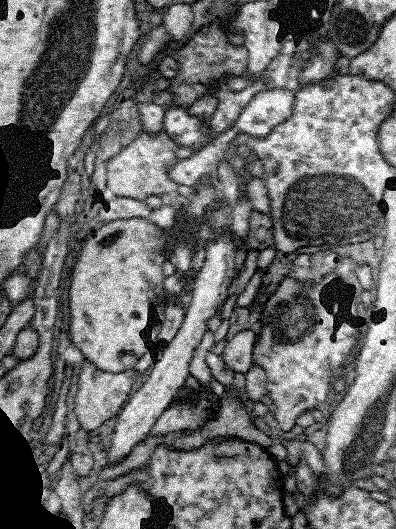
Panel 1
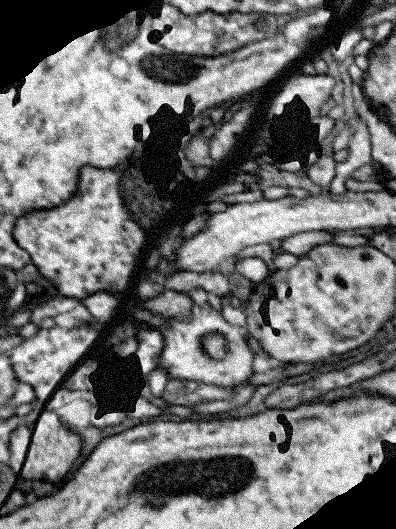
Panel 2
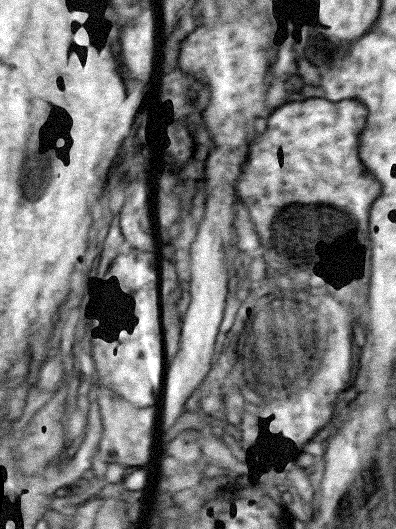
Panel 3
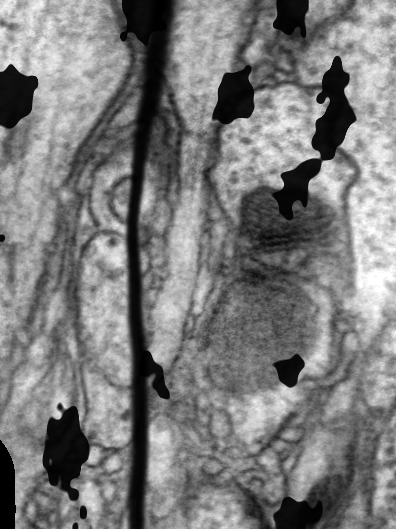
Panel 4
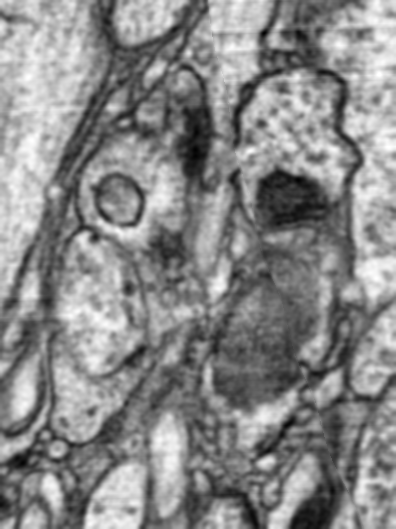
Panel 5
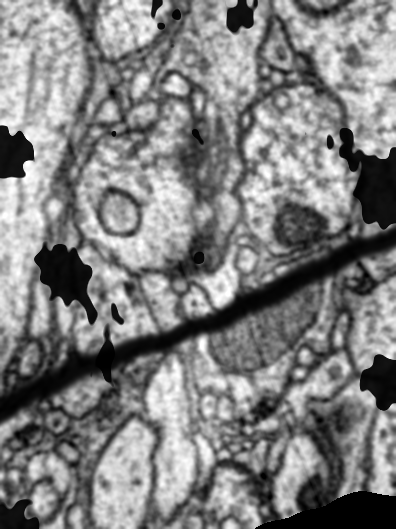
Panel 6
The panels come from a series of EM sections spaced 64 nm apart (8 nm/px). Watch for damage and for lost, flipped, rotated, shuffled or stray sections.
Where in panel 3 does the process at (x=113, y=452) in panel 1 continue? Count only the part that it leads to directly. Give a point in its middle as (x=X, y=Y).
(x=230, y=53)

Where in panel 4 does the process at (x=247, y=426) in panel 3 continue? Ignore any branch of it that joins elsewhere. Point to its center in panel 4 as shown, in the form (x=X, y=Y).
(x=220, y=425)

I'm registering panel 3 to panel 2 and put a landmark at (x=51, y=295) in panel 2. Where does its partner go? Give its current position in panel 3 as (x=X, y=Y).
(x=288, y=95)

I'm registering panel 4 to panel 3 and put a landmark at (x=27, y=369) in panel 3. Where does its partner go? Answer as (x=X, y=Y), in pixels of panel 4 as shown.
(x=10, y=352)

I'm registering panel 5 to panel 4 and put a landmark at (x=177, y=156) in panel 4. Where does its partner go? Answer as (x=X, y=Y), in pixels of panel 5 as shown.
(x=202, y=158)

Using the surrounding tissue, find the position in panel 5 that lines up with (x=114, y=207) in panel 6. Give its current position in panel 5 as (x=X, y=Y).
(x=117, y=197)

